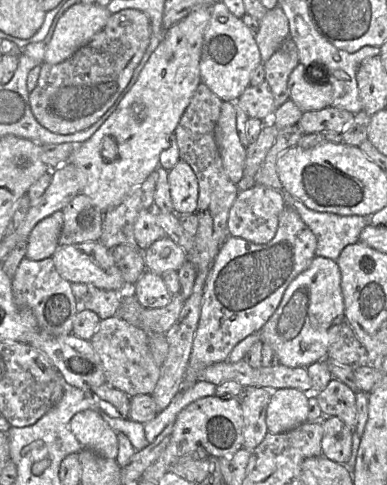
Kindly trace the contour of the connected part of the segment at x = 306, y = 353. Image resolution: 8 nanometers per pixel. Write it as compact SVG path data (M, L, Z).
M315 256L309 267L289 284L267 323L258 332L240 341L232 349L227 361L241 361L255 342L262 341L271 345L280 364L307 369L311 364L327 357L345 322L339 266L335 260Z

